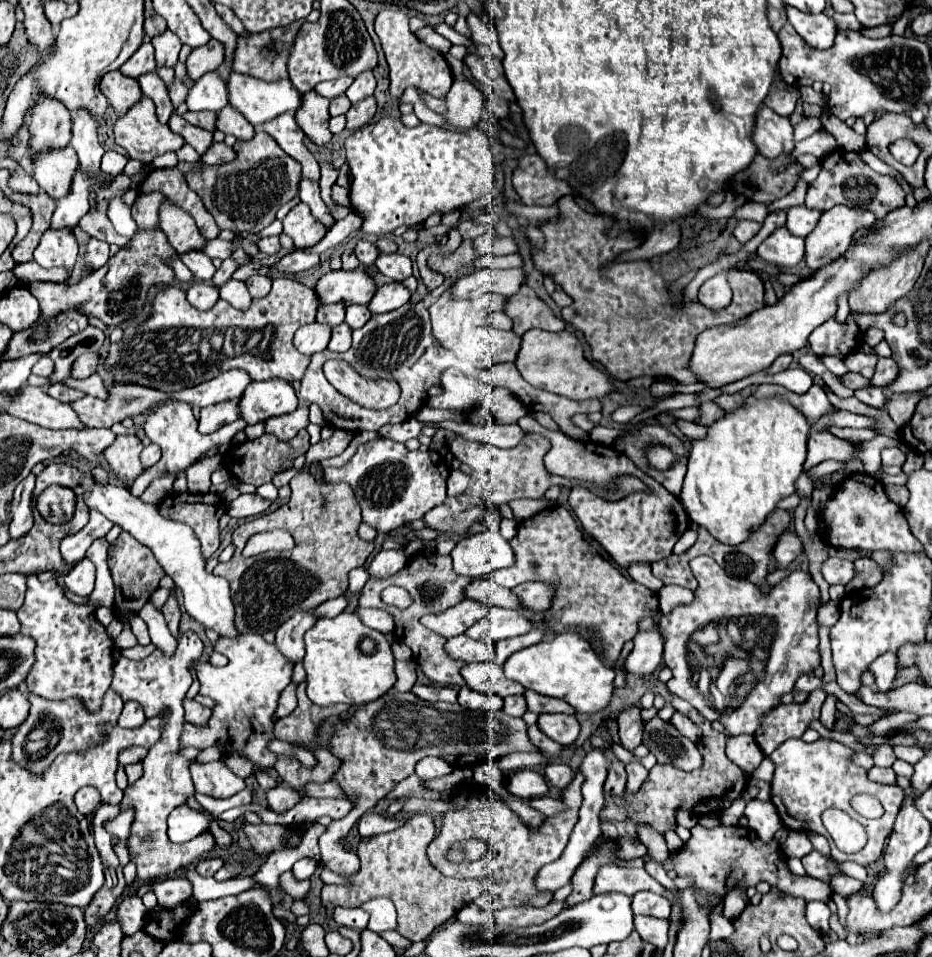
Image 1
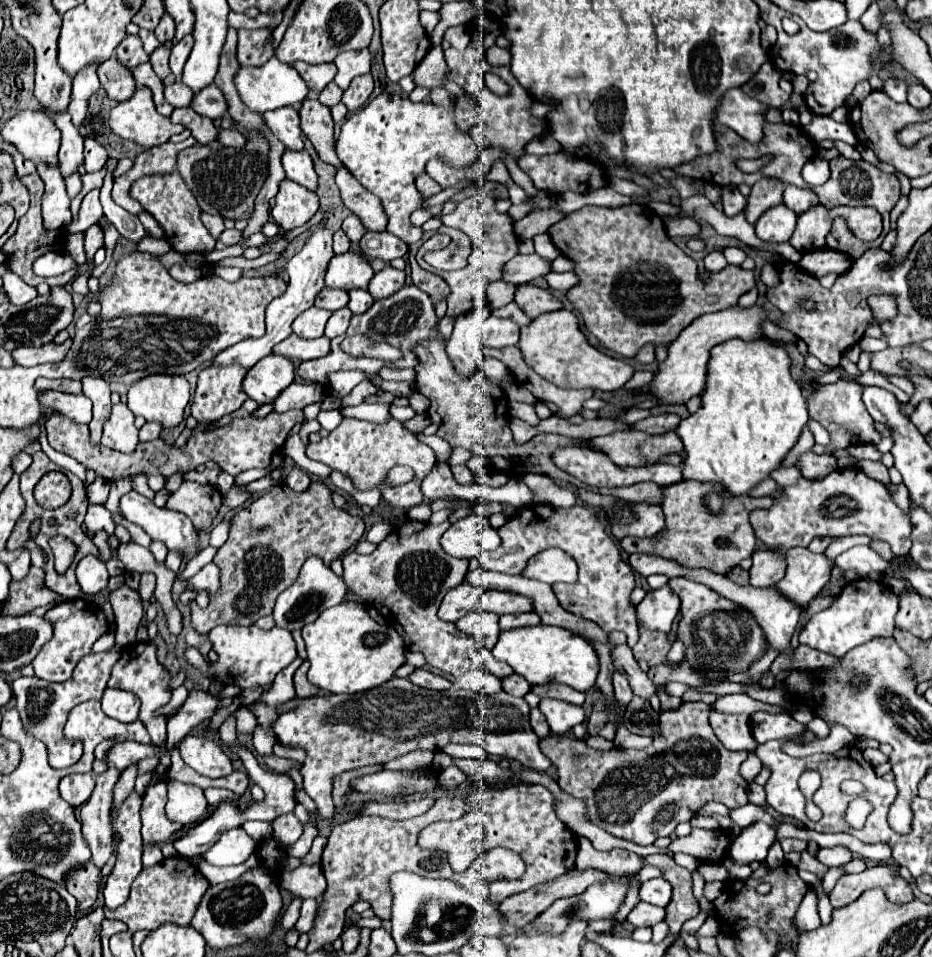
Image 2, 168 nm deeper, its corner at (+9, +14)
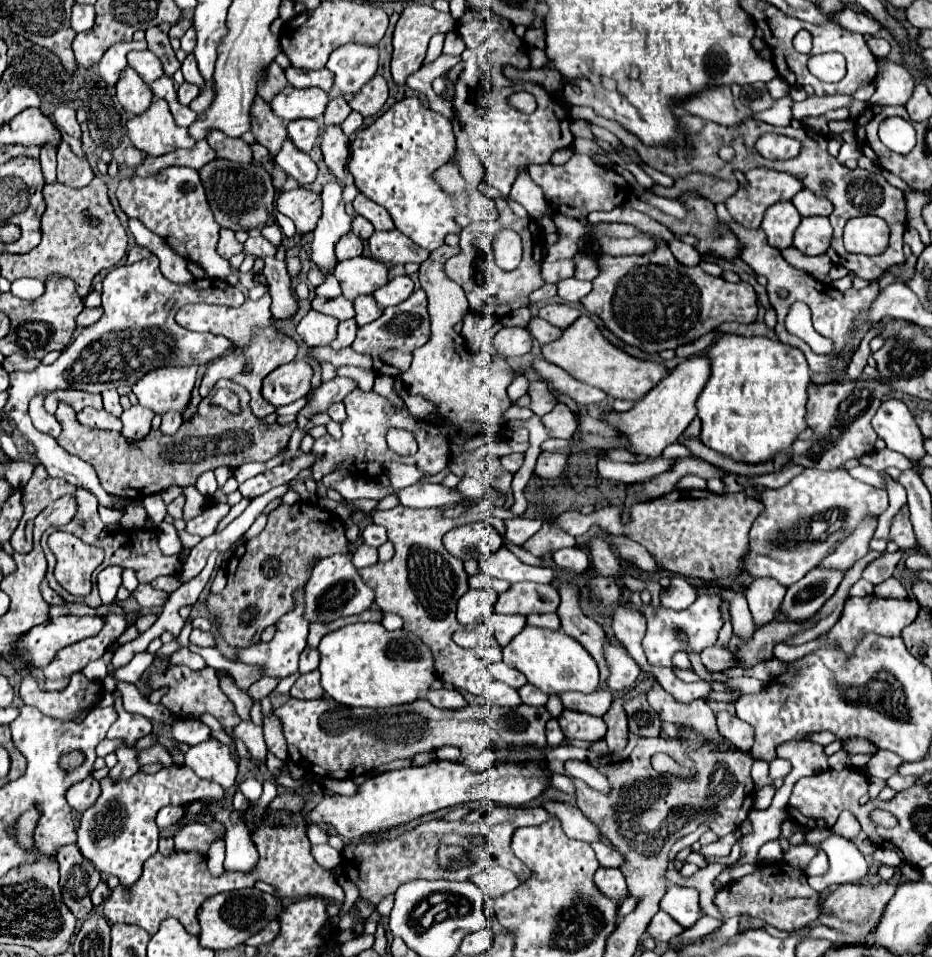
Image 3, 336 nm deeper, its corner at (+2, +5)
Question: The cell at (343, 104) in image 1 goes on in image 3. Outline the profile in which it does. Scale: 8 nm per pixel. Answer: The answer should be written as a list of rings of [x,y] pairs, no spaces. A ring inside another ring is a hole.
[[[339,94],[335,98],[329,100],[327,108],[325,108],[325,114],[323,114],[323,124],[325,126],[331,126],[331,124],[341,124],[351,112],[351,106],[347,104],[347,100]]]

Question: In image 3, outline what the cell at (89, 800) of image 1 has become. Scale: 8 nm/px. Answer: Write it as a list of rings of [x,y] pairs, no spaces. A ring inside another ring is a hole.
[[[89,776],[89,778],[85,778],[85,782],[79,782],[67,790],[67,802],[73,810],[83,814],[97,802],[99,794],[101,794],[99,782],[93,776]]]

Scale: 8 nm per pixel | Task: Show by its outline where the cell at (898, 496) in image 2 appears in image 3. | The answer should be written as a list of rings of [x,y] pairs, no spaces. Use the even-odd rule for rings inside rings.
[[[901,550],[881,554],[877,560],[873,560],[873,562],[863,570],[861,578],[869,580],[871,584],[879,584],[879,582],[883,582],[883,580],[891,578],[891,574],[893,574],[893,570],[895,570],[897,562],[901,560],[901,556],[903,556],[903,552],[901,552]]]

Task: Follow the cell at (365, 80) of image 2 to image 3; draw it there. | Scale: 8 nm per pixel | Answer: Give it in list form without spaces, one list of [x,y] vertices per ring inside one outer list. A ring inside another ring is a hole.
[[[377,74],[375,78],[371,78],[363,90],[359,90],[355,96],[353,96],[353,102],[349,102],[349,106],[359,112],[361,116],[373,116],[377,114],[385,100],[389,96],[389,90],[387,90],[387,82],[383,80],[381,74]]]

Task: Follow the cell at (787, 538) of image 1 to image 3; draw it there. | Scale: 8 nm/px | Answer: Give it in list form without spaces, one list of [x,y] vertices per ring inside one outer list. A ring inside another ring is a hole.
[[[755,578],[751,586],[745,590],[753,622],[757,626],[771,622],[775,618],[777,606],[781,604],[783,596],[785,596],[785,586],[779,586],[779,582],[775,582],[773,578]]]

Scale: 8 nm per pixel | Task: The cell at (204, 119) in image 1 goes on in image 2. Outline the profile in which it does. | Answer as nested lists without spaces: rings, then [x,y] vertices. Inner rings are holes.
[[[176,79],[176,83],[164,89],[164,95],[166,95],[166,101],[174,107],[188,107],[194,97],[194,91],[188,85],[182,85],[180,79]]]

